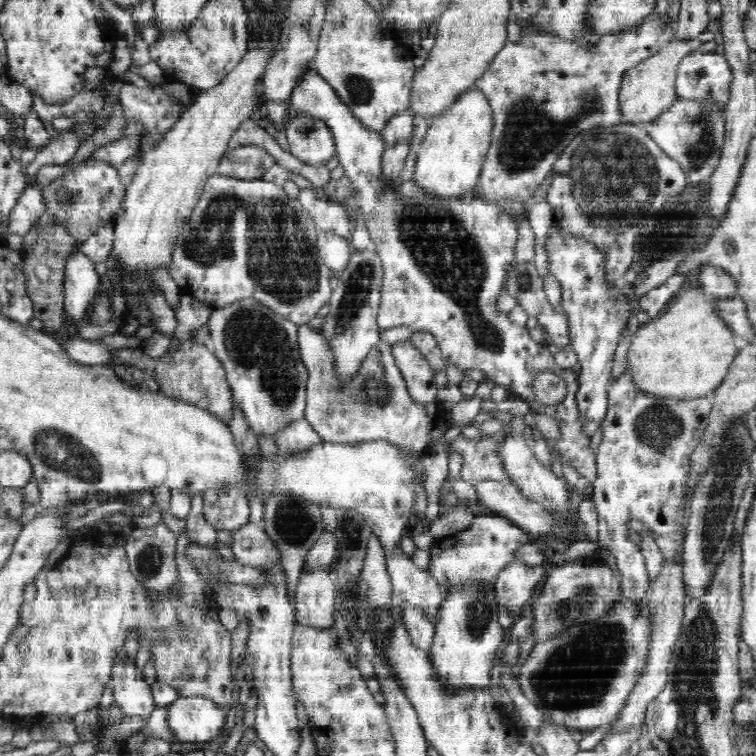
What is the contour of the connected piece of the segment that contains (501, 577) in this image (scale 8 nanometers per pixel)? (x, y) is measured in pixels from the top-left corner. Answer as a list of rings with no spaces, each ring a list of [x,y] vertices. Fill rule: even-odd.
[[[509,562],[494,580],[499,605],[504,605],[512,616],[523,614],[532,597],[540,592],[546,575],[542,565]]]

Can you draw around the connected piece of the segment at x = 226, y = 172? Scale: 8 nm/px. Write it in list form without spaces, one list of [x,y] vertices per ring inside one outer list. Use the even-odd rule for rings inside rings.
[[[240,145],[224,153],[215,174],[242,180],[260,179],[276,163],[266,149],[256,145]]]

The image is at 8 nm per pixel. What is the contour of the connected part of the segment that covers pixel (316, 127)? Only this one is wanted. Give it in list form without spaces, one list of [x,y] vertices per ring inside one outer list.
[[[298,112],[285,128],[290,152],[312,168],[326,165],[335,155],[335,140],[328,124],[310,114]]]

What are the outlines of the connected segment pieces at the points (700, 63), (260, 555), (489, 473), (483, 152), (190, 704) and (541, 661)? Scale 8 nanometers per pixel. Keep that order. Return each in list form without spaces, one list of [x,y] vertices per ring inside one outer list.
[[[694,50],[678,64],[676,98],[716,101],[724,109],[733,80],[734,74],[726,56],[712,50]]]
[[[250,521],[231,534],[230,548],[236,562],[258,569],[281,564],[280,553],[262,524]]]
[[[498,431],[491,437],[482,440],[472,440],[461,434],[450,444],[452,452],[462,454],[463,466],[460,478],[472,487],[486,480],[510,483],[502,461],[498,459],[497,450],[503,441],[505,431]]]
[[[480,89],[464,91],[443,113],[428,119],[429,128],[417,153],[414,183],[428,196],[462,198],[478,186],[481,170],[491,144],[492,107]]]
[[[197,696],[178,697],[168,710],[168,725],[180,742],[208,742],[218,737],[227,708]]]
[[[620,597],[610,614],[536,643],[521,668],[519,686],[550,723],[585,731],[616,722],[644,672],[650,634],[649,614],[641,615],[634,601]]]

